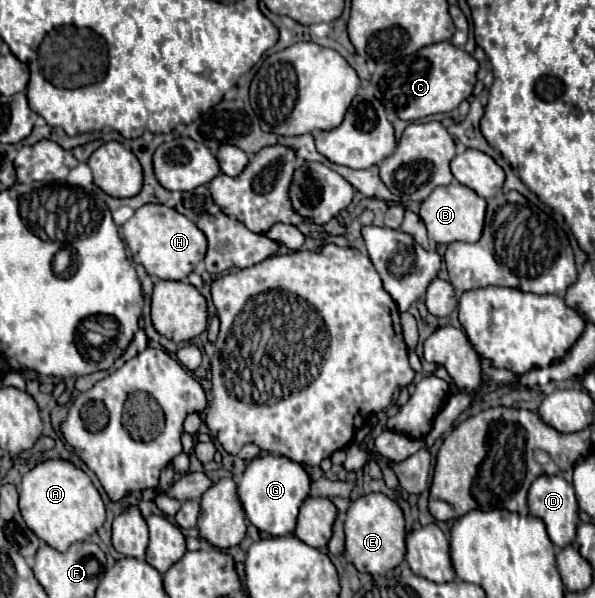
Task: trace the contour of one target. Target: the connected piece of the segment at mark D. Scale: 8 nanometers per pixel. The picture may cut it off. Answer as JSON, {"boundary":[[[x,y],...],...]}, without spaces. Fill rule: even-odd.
{"boundary":[[[541,475],[531,483],[527,503],[529,503],[529,513],[545,523],[549,539],[557,547],[565,547],[573,543],[575,529],[579,525],[579,507],[577,507],[577,499],[575,499],[575,491],[571,483],[567,483],[559,475]]]}

